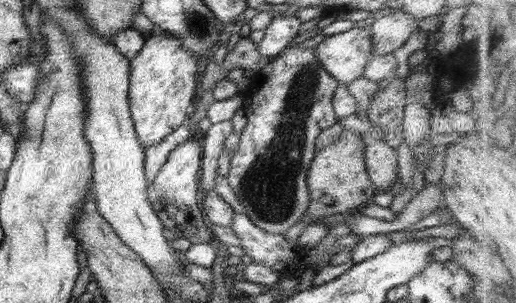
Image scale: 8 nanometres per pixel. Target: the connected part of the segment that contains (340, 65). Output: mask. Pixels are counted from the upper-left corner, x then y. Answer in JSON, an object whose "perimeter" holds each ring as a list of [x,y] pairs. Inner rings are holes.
{"perimeter":[[[352,27],[343,33],[326,36],[317,45],[317,61],[336,82],[348,86],[363,76],[373,56],[373,38],[369,27]]]}

